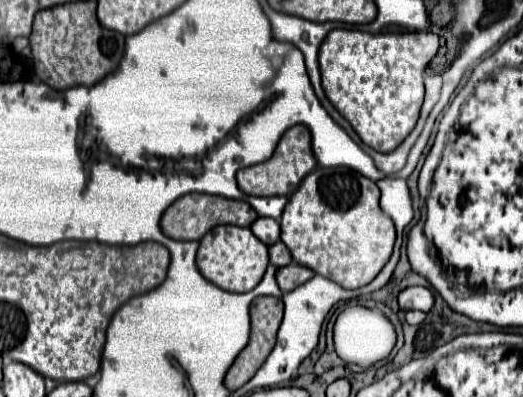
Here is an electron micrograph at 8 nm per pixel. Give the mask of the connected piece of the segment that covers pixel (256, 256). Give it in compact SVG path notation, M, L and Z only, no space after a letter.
M217 226L207 232L197 252L197 266L201 274L227 292L249 292L253 290L269 264L267 246L249 230L241 226Z

